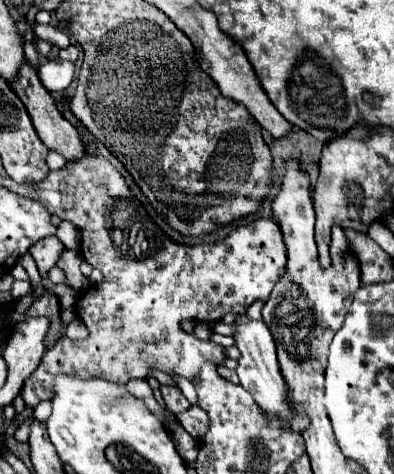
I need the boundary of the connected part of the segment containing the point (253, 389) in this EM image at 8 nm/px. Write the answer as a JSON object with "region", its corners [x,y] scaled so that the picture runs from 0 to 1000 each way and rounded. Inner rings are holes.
{"region":[[[604,665],[594,686],[604,694],[604,703],[594,707],[599,732],[614,745],[614,753],[604,757],[604,778],[599,778],[599,787],[609,795],[609,812],[645,838],[645,846],[670,867],[685,867],[685,876],[706,876],[716,884],[736,884],[741,909],[766,914],[782,901],[782,884],[777,884],[777,876],[746,876],[736,867],[736,854],[726,854],[726,808],[716,804],[716,787],[706,783],[701,732],[695,732],[695,715],[690,715],[675,681],[665,681],[665,673],[640,677],[624,665]]]}

